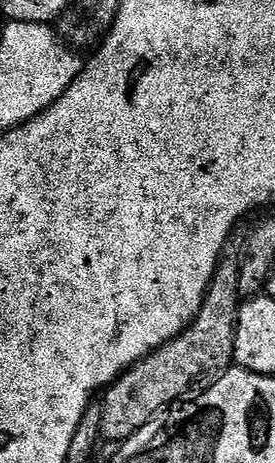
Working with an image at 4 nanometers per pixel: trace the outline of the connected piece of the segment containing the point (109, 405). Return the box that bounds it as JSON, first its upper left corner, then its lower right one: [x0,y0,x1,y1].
[100,244,242,443]

